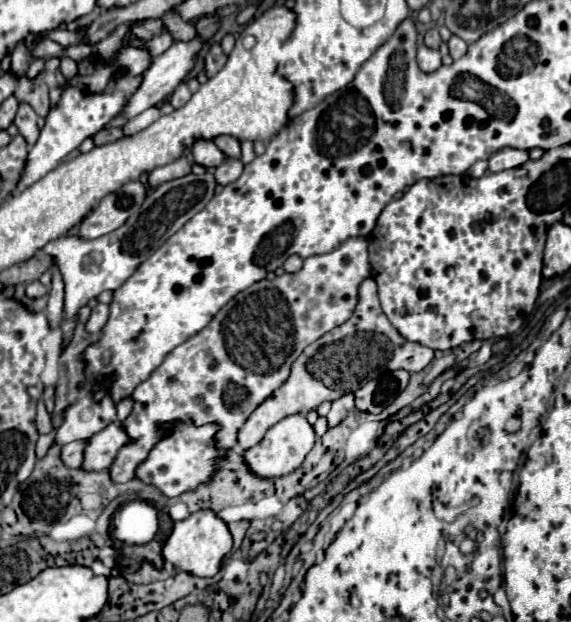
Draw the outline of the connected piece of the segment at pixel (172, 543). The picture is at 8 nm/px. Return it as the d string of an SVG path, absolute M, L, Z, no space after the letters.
M198 511L174 525L170 537L162 545L162 557L170 561L176 569L192 573L196 577L214 577L220 569L222 559L230 553L230 549L232 549L232 535L226 523L212 511Z

